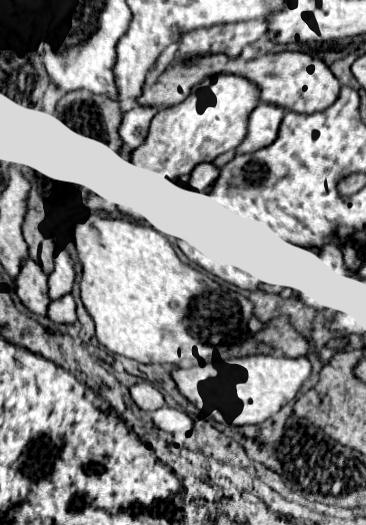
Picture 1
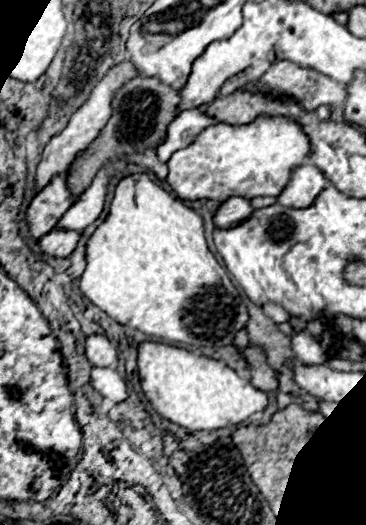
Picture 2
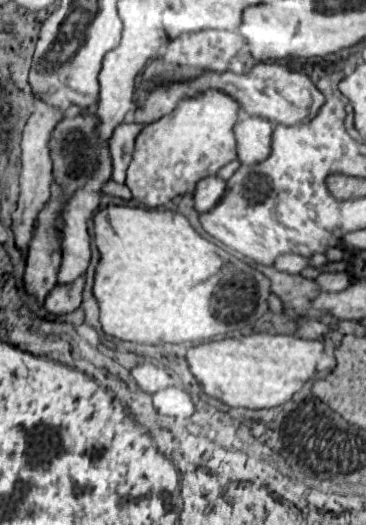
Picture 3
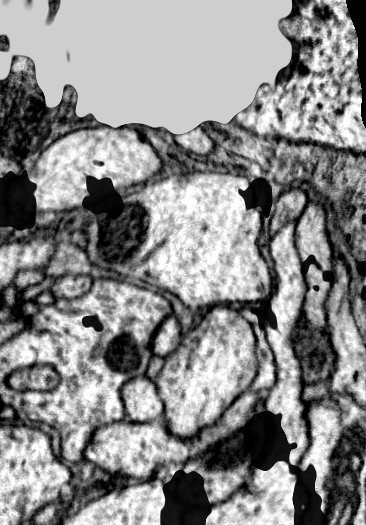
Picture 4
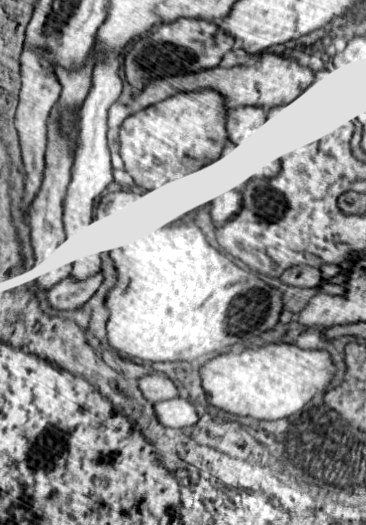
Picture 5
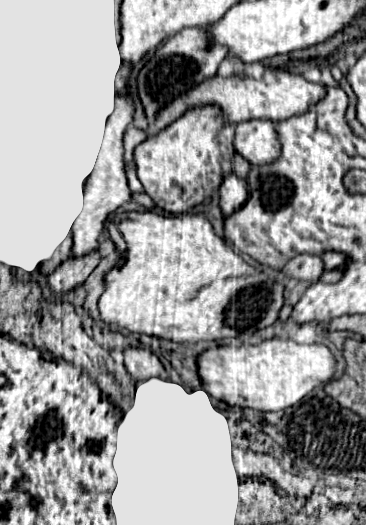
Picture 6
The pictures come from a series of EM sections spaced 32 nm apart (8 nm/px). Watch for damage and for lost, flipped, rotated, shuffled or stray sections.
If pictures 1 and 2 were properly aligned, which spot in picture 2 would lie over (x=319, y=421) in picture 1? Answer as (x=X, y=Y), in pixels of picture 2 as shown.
(x=245, y=455)

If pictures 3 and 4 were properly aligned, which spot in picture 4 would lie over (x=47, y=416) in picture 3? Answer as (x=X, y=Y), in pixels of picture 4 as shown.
(x=282, y=86)

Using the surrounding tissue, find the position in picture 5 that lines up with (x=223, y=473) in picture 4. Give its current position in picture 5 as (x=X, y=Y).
(x=179, y=44)

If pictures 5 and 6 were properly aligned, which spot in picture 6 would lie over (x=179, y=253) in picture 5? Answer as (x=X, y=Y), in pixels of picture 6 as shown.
(x=179, y=241)

